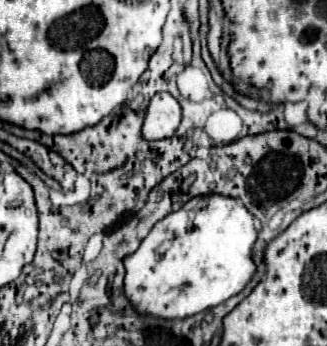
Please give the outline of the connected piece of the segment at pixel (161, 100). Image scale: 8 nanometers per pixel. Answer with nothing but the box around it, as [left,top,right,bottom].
[143,93,181,141]

